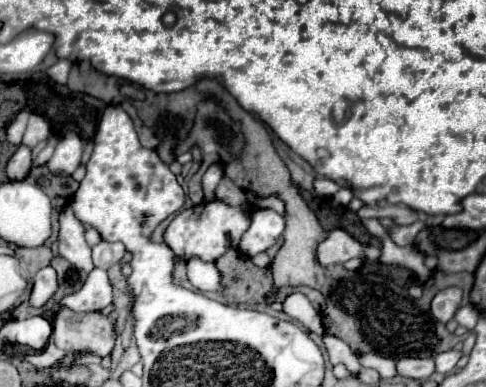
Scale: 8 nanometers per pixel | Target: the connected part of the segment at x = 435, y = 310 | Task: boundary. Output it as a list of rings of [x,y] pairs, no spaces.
[[[443,289],[431,301],[431,315],[437,321],[447,323],[449,319],[453,319],[459,305],[461,305],[461,289]]]

